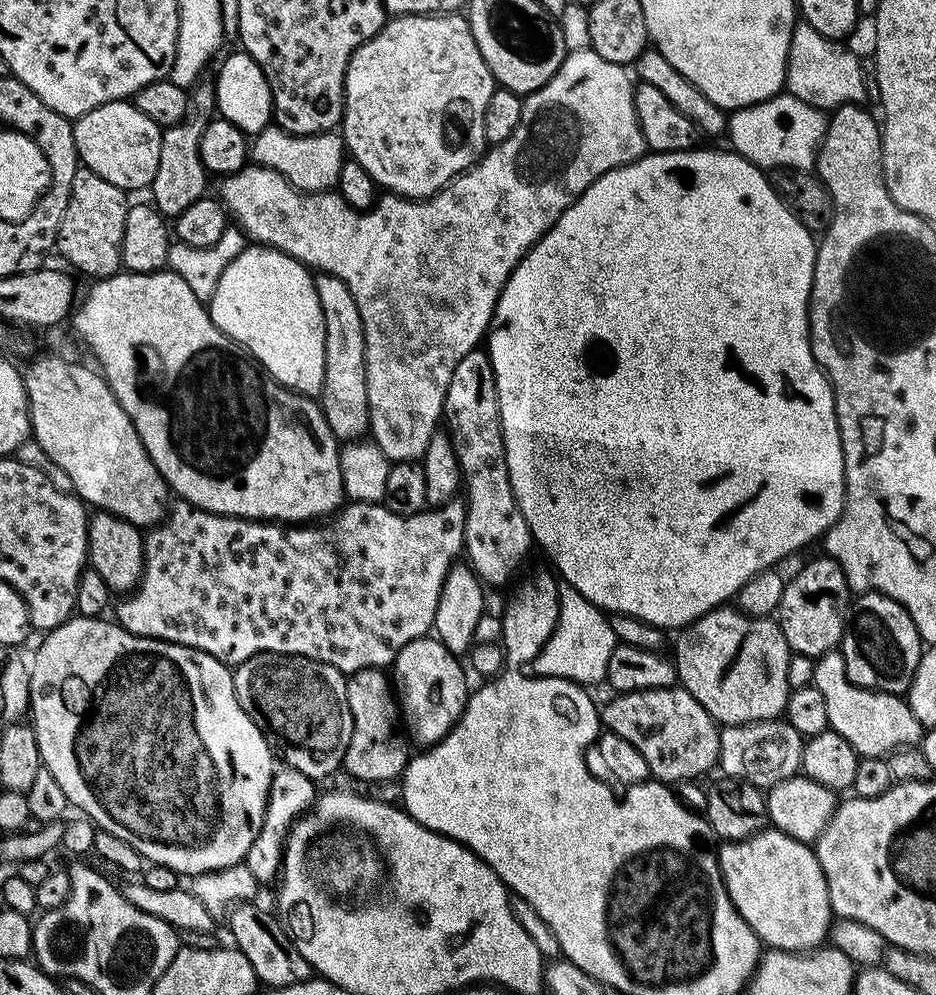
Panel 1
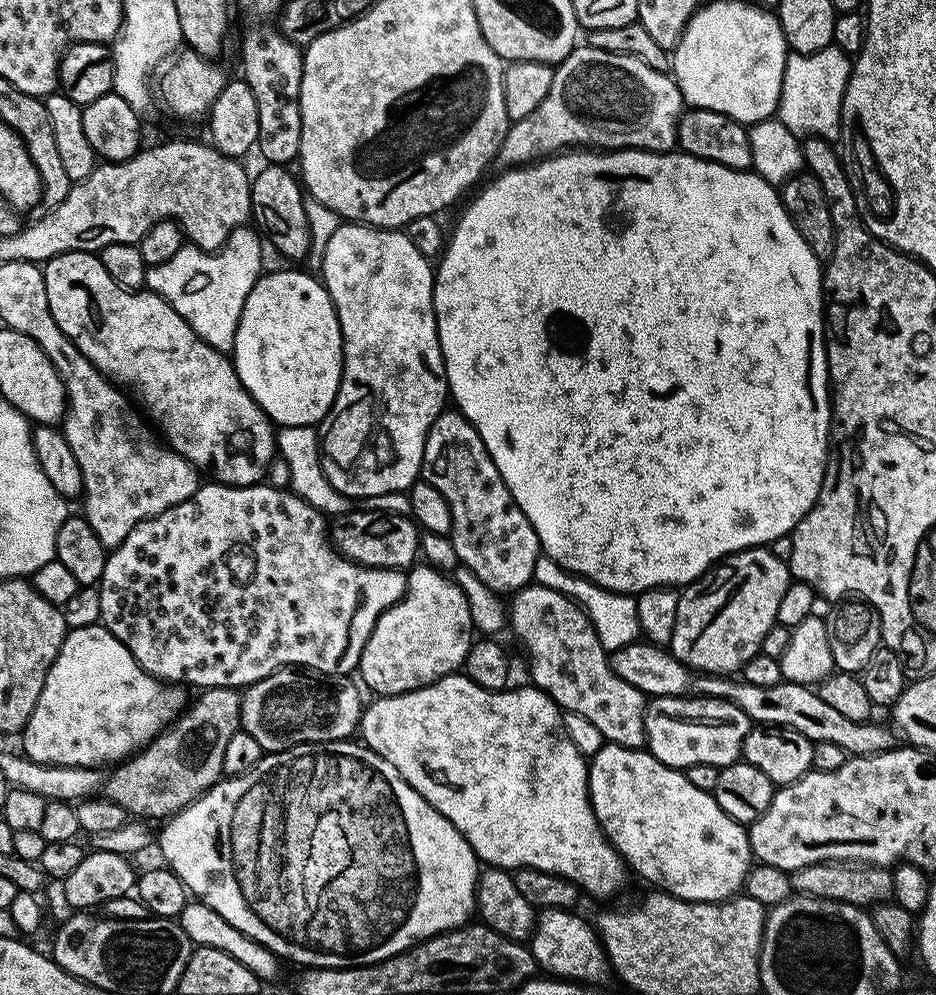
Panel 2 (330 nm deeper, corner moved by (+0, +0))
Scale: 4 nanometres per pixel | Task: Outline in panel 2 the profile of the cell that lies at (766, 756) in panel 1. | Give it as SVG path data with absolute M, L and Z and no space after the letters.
M657 696L644 709L644 739L647 751L658 762L681 770L695 764L725 768L741 759L746 734L754 726L747 714L728 700Z

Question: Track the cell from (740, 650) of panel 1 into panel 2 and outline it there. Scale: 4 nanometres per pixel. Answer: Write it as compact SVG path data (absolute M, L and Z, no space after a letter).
M768 546L744 548L716 561L680 592L670 651L693 672L728 676L761 655L763 638L776 625L782 594L793 583L788 562L774 558Z

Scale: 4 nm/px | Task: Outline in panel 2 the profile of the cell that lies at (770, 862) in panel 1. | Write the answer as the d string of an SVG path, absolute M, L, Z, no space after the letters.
M605 743L587 761L586 791L604 837L616 849L621 861L652 886L659 886L679 900L698 902L727 900L745 887L748 870L754 864L747 827L726 815L715 795L698 790L681 769L658 762L647 750Z

